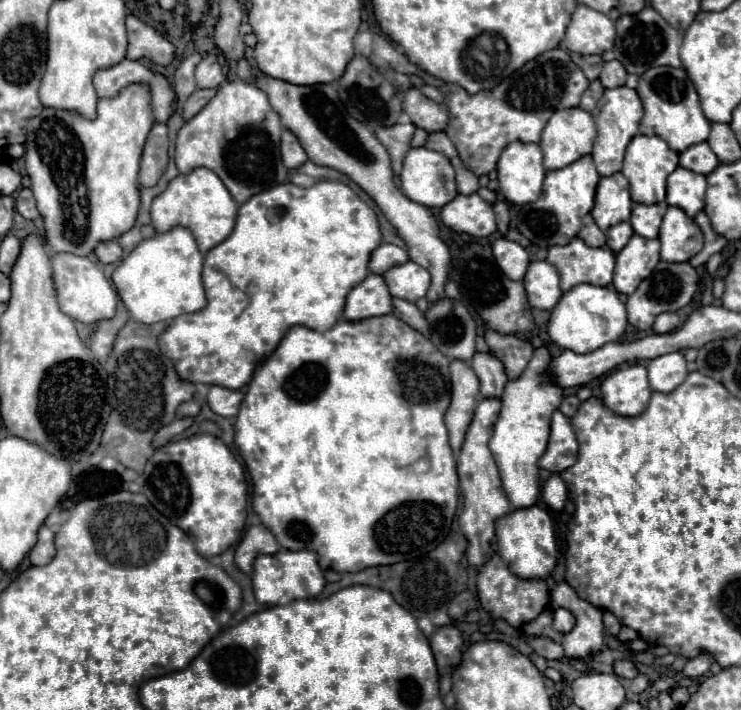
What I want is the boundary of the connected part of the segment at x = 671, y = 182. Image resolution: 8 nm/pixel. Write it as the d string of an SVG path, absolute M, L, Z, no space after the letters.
M676 167L668 175L666 201L668 205L680 205L688 217L694 217L704 209L704 193L706 193L706 177L684 167Z

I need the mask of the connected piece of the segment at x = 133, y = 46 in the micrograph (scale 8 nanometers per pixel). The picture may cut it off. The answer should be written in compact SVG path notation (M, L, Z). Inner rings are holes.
M134 15L126 17L126 31L128 31L128 59L138 61L142 57L150 59L156 65L168 67L176 59L174 45L160 33L160 29L140 21Z

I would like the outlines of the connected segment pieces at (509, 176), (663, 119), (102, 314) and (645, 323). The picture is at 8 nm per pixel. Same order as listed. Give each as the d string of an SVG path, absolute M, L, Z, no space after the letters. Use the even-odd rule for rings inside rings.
M516 141L504 149L498 161L498 185L502 195L514 205L536 201L542 193L546 169L536 143Z
M652 67L652 69L648 69L648 73L644 73L640 77L636 91L644 105L644 117L640 121L642 135L662 137L668 143L668 147L676 153L682 153L690 145L696 145L696 143L708 139L710 121L704 117L698 93L684 69Z
M54 253L52 267L54 267L54 283L56 283L58 303L60 303L60 309L68 317L88 323L88 325L94 325L98 321L114 317L118 293L110 285L110 281L104 277L104 273L98 265L94 265L88 257L78 257L72 253Z
M660 261L656 265L656 271L652 273L652 277L644 279L636 293L632 293L626 301L626 309L628 309L628 323L634 325L636 329L650 329L654 319L664 313L664 311L678 311L682 309L686 303L690 303L692 295L698 289L698 273L694 271L694 267L690 263L668 263L668 261Z

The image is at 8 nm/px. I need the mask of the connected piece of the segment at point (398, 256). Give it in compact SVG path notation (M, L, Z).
M382 243L370 257L370 271L372 273L380 273L384 275L388 269L392 269L394 265L402 265L406 263L410 257L408 253L392 243Z

